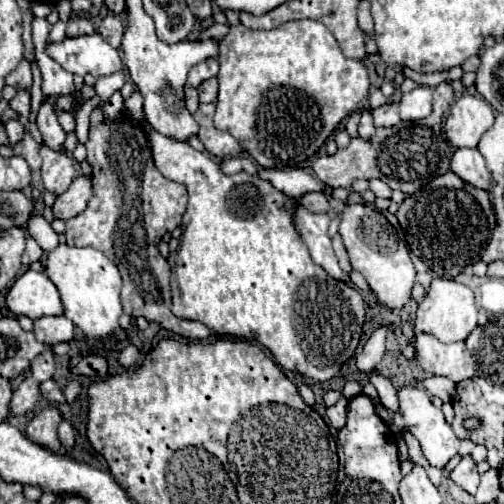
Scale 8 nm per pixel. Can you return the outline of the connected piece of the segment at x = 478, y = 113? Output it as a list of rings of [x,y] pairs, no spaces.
[[[463,95],[455,101],[455,105],[449,111],[449,117],[445,121],[445,135],[451,141],[453,147],[475,147],[481,139],[481,135],[493,125],[493,107],[483,97],[471,97]]]

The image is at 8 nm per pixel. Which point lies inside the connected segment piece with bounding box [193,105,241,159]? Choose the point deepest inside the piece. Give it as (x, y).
(218, 143)

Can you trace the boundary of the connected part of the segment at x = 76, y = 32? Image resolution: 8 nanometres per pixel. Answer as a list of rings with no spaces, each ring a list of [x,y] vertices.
[[[79,15],[79,17],[71,17],[67,21],[67,37],[81,37],[87,33],[93,33],[93,21],[87,15]]]

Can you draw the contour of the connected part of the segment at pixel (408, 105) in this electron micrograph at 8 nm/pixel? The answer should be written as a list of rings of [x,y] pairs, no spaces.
[[[415,87],[413,91],[401,97],[401,119],[403,121],[419,121],[431,115],[433,93],[429,87]]]

